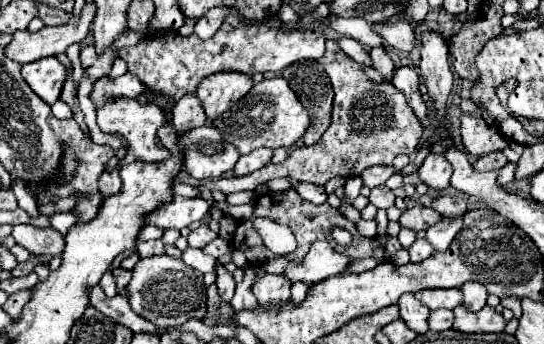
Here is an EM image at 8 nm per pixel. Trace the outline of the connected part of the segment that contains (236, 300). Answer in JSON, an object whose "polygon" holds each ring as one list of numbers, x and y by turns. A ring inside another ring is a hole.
{"polygon":[[245,264,245,266,243,266,243,272,245,272,245,276,243,276,243,280,237,284,237,288,235,288,235,296,231,298,231,306,233,306,235,310,255,310,255,308,259,306,259,302,257,302,257,298,253,296,251,286,253,286,253,282,255,282,255,278,257,278,257,266]]}

